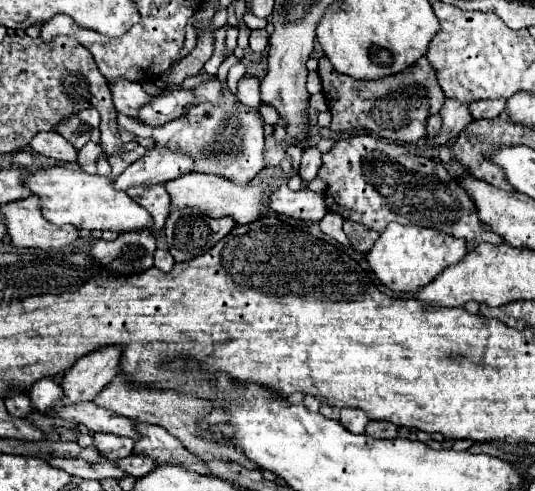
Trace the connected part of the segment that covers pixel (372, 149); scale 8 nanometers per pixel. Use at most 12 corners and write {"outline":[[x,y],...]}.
{"outline":[[372,135],[340,139],[318,177],[328,209],[492,241],[444,165]]}

